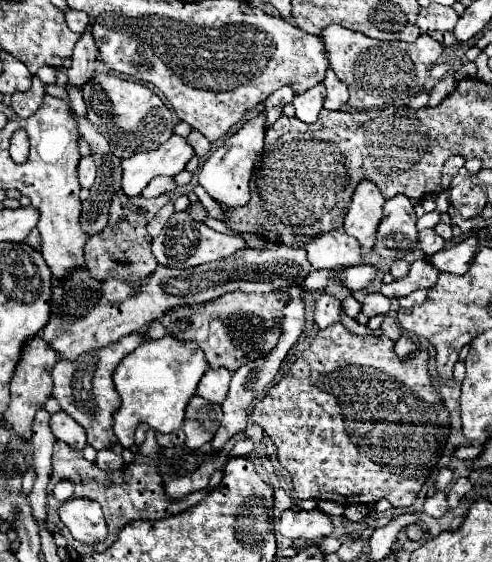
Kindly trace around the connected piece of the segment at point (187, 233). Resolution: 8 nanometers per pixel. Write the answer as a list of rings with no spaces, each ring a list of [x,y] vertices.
[[[183,220],[177,226],[165,226],[157,238],[151,242],[151,252],[159,266],[167,268],[195,268],[199,264],[209,264],[213,260],[223,260],[243,248],[245,242],[241,236],[227,236],[221,232],[211,230],[203,222]]]

